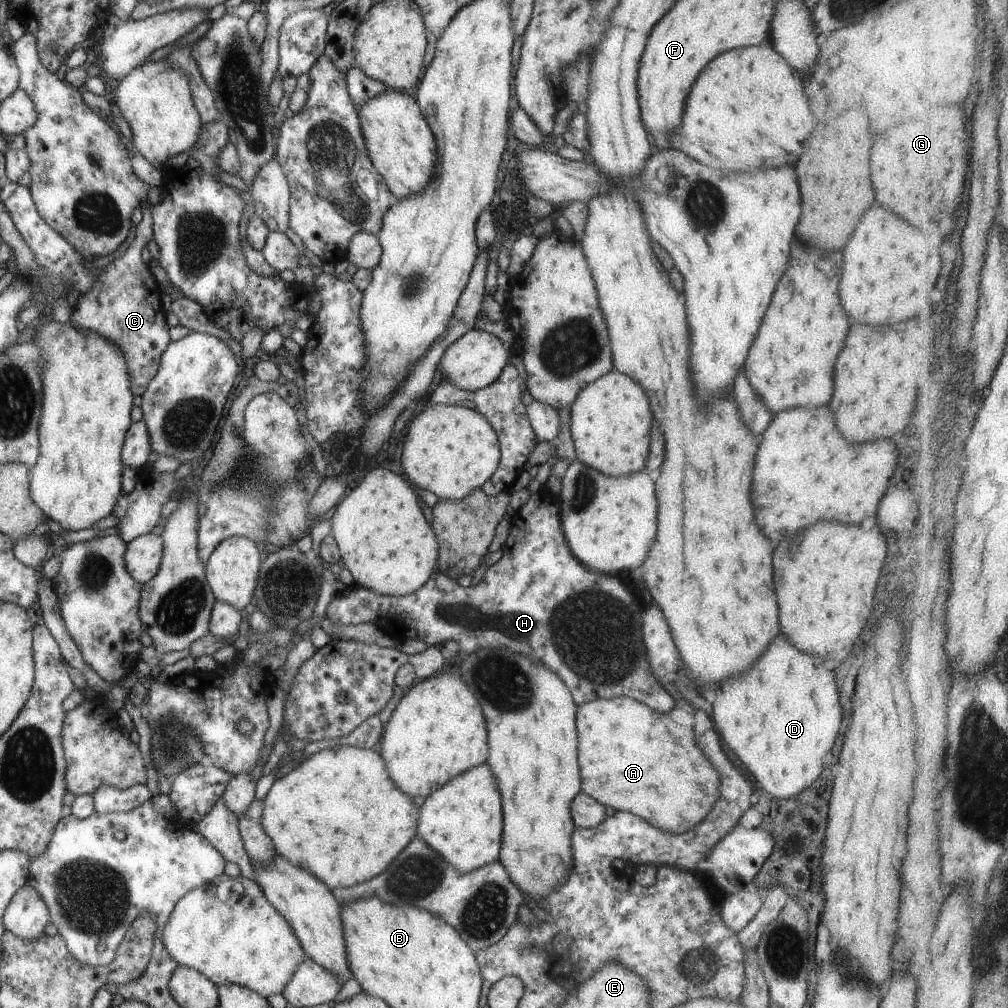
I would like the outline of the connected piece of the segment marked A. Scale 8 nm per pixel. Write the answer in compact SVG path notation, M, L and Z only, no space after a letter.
M628 697L596 699L577 707L575 727L581 791L603 807L633 814L651 827L679 835L699 825L719 799L719 774L695 743L691 726L677 725L667 713L657 714Z

